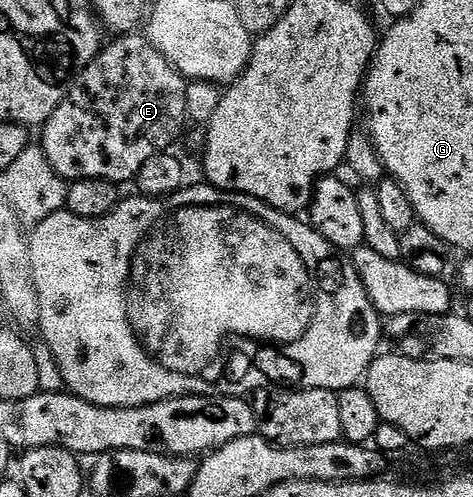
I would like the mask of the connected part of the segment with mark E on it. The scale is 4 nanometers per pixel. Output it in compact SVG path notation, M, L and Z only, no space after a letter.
M140 33L116 37L92 60L71 87L54 113L44 122L42 146L50 165L65 181L101 179L127 185L139 176L142 165L150 157L165 154L180 135L184 123L189 122L186 93L189 80L173 67L154 45Z

